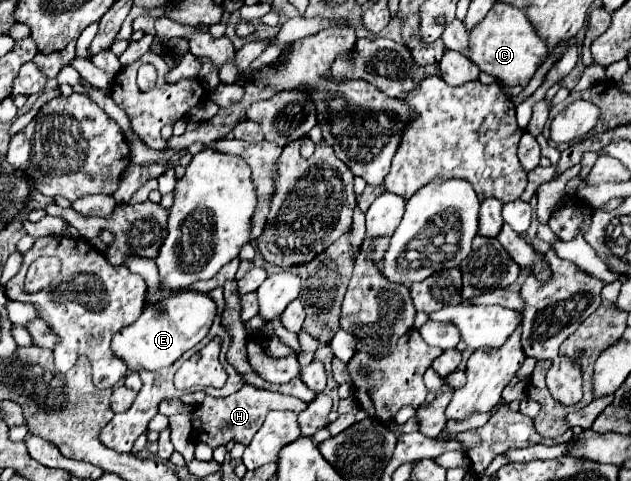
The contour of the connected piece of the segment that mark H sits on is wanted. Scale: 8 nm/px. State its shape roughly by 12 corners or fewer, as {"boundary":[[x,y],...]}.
{"boundary":[[245,385],[205,397],[191,417],[209,447],[249,445],[267,411],[301,413],[305,401]]}

